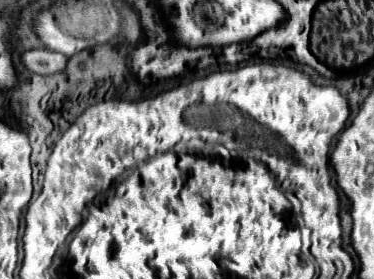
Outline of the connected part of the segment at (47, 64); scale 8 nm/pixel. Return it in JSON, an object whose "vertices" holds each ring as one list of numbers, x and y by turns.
{"vertices":[[31,48,31,50,23,52,21,62,27,70,47,76,47,74,61,72,67,64,67,56,53,52,53,50,47,50,47,48]]}

